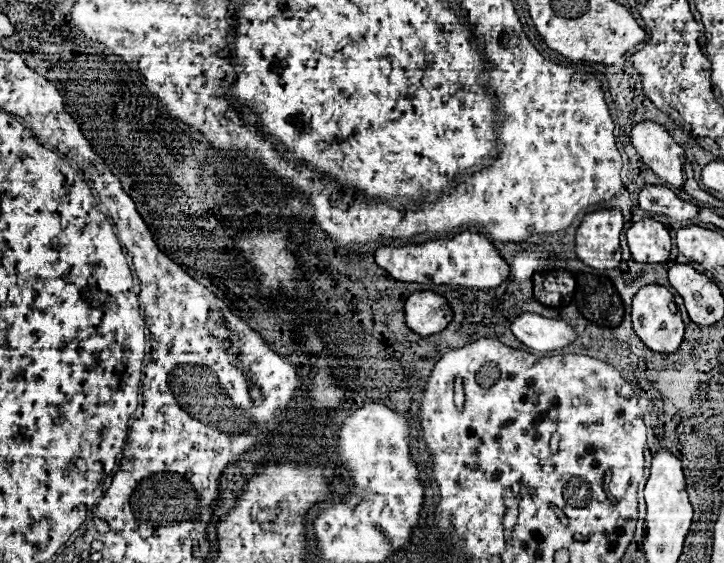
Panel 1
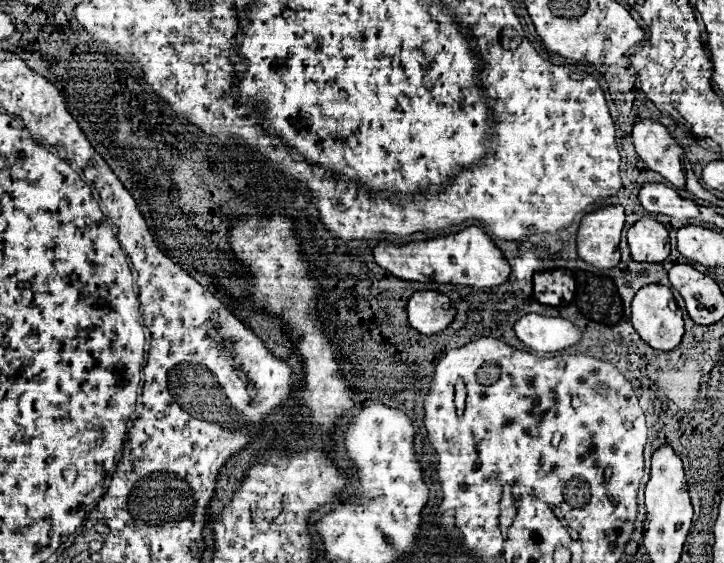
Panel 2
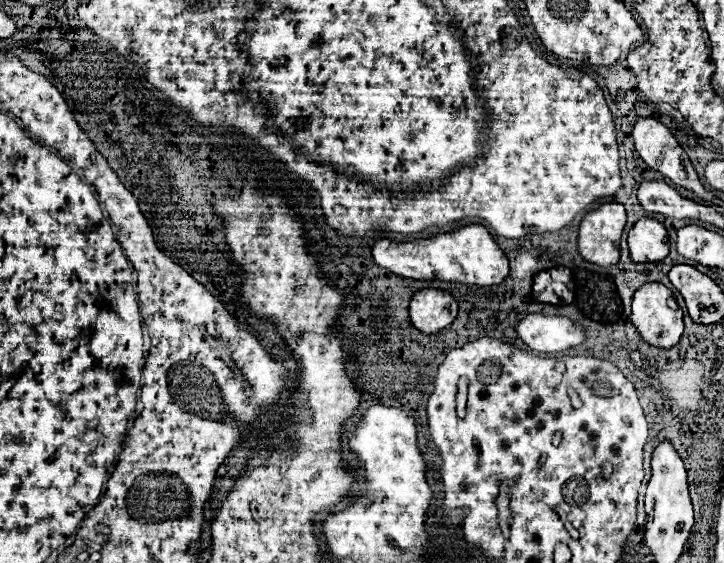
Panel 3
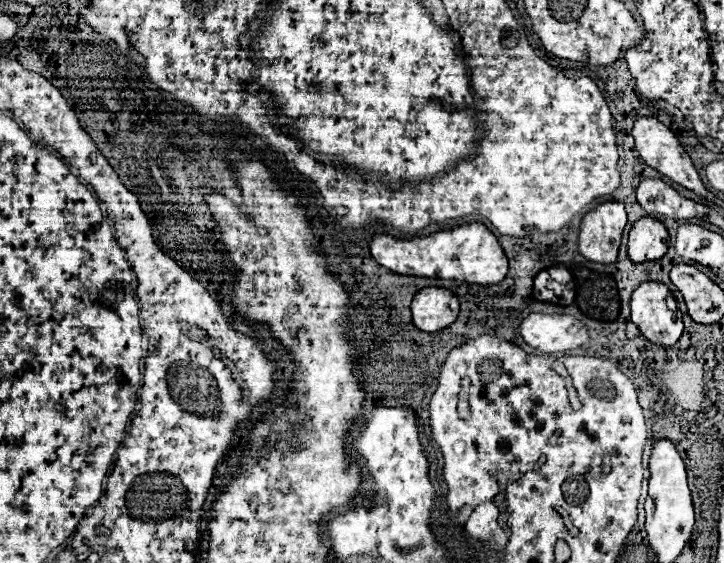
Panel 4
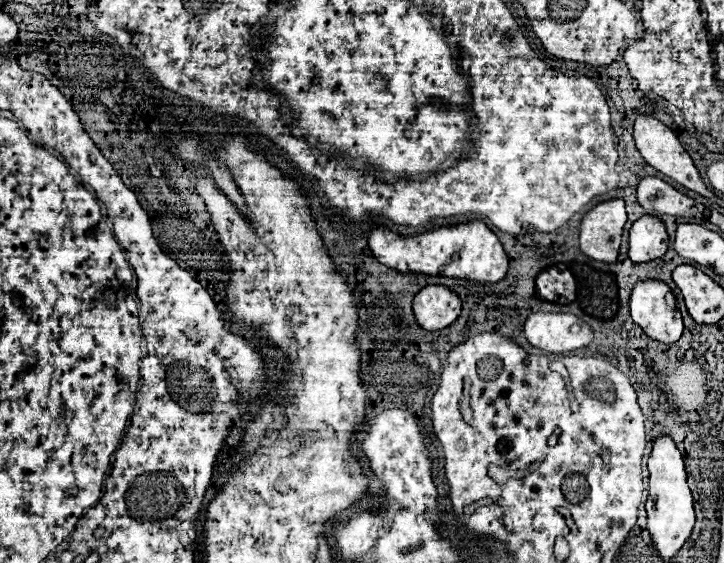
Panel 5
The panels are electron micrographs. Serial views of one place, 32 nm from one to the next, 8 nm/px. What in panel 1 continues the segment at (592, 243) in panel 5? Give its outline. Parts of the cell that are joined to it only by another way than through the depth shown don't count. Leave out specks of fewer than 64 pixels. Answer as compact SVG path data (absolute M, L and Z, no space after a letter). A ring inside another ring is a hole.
M598 210L586 214L576 230L576 254L578 260L596 270L614 270L620 260L620 232L622 232L620 210Z

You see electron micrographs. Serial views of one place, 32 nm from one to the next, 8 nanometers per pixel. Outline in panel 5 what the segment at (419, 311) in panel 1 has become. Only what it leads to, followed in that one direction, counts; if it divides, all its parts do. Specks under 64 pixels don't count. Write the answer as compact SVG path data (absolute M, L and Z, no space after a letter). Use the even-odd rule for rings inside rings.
M426 286L414 296L412 310L418 326L432 332L448 328L460 316L462 304L452 290L444 286Z

